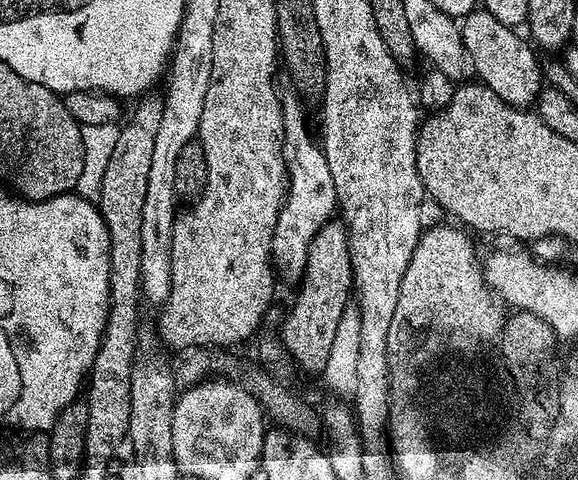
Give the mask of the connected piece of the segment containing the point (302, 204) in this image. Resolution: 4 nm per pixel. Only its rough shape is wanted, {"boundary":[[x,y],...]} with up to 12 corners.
{"boundary":[[283,98],[288,192],[272,236],[274,269],[299,282],[337,212],[324,146],[305,102]]}

